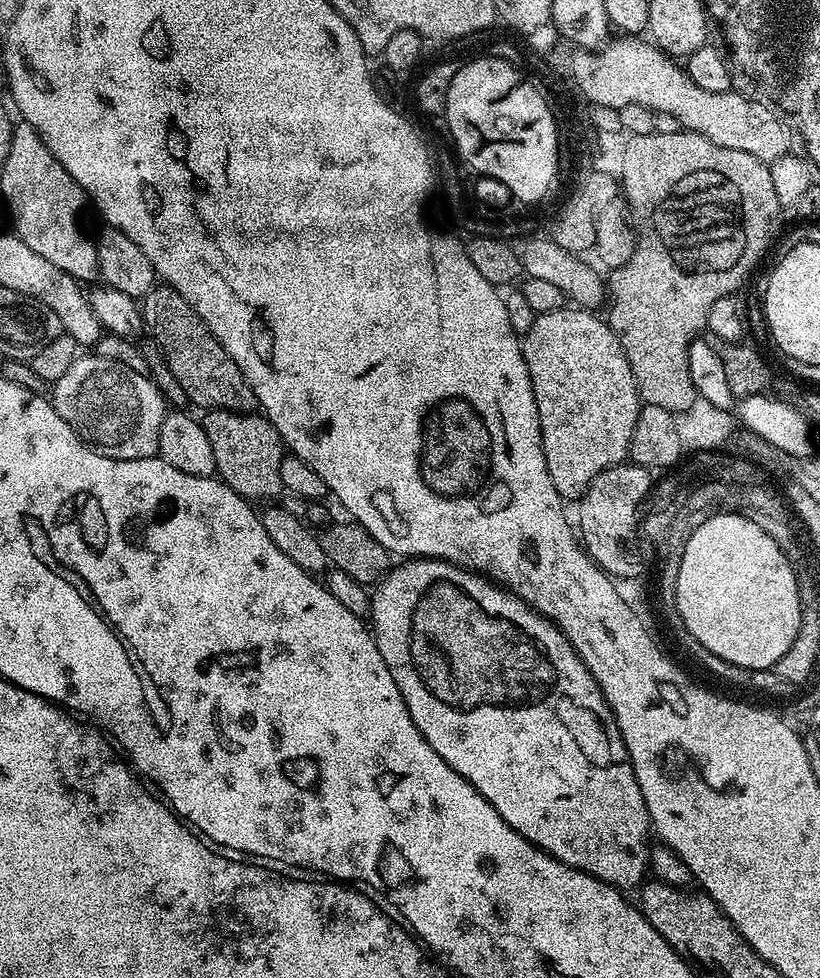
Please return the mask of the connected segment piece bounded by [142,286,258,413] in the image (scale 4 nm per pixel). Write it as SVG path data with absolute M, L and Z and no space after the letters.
M167 286L152 288L142 297L143 327L149 332L168 368L173 372L178 384L186 390L189 401L200 410L221 408L231 412L257 411L256 395L250 382L242 374L240 367L226 354L226 350L214 338L214 334L202 322L202 318L178 294L178 290Z

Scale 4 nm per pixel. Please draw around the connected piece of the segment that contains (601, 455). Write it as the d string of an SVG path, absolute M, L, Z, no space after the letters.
M565 306L553 312L541 312L534 326L523 333L524 361L534 386L534 398L538 402L538 418L542 430L542 446L546 454L546 470L550 470L550 482L561 498L568 502L580 497L608 468L625 463L629 459L628 447L634 438L634 426L642 407L640 393L630 370L630 362L612 332L607 319L600 320L595 311L579 306Z

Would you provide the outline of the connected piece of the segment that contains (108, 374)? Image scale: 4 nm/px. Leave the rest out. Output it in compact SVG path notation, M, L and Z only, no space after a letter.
M80 354L70 370L66 370L66 374L51 385L50 403L85 444L104 456L115 460L150 460L159 453L158 430L162 430L166 403L164 396L144 372L130 370L130 366L122 366L122 362L114 362L110 358Z

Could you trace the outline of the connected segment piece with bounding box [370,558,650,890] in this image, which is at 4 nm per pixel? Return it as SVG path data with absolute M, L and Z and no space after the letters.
M408 558L393 567L383 580L370 592L370 631L376 637L376 645L402 694L412 721L430 742L430 746L466 782L470 782L498 810L498 814L517 832L535 844L543 852L549 852L556 860L569 864L571 868L582 870L617 890L639 889L645 883L646 869L649 867L650 817L648 807L642 798L638 778L632 769L632 761L624 745L624 735L620 732L612 708L606 702L598 682L591 670L582 662L574 646L552 623L548 617L537 612L525 600L515 596L507 588L491 581L487 576L473 572L471 568L461 568L448 560L435 558Z

